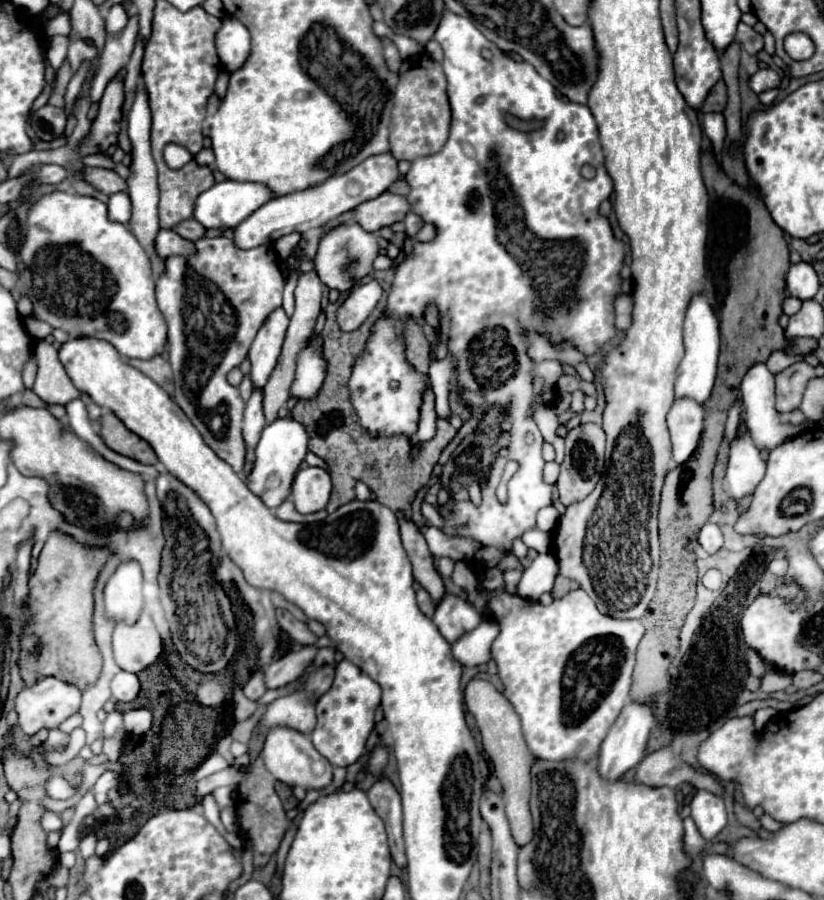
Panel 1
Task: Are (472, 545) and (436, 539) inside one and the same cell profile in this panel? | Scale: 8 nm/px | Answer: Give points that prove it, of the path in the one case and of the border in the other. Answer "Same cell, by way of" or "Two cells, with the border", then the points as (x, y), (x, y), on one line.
Same cell, by way of (452, 541)

